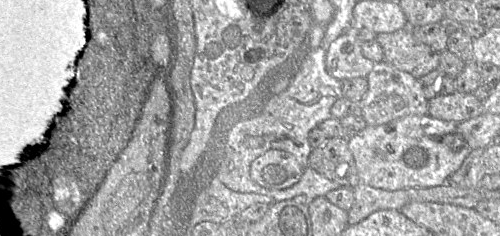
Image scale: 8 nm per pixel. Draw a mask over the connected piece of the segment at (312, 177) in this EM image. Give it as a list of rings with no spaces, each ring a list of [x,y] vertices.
[[[309,166],[304,169],[299,182],[288,189],[267,189],[255,181],[252,181],[252,183],[258,187],[258,194],[268,196],[275,202],[292,200],[297,195],[305,195],[305,205],[307,206],[309,206],[314,199],[325,196],[329,191],[341,187],[338,183],[323,177]]]

